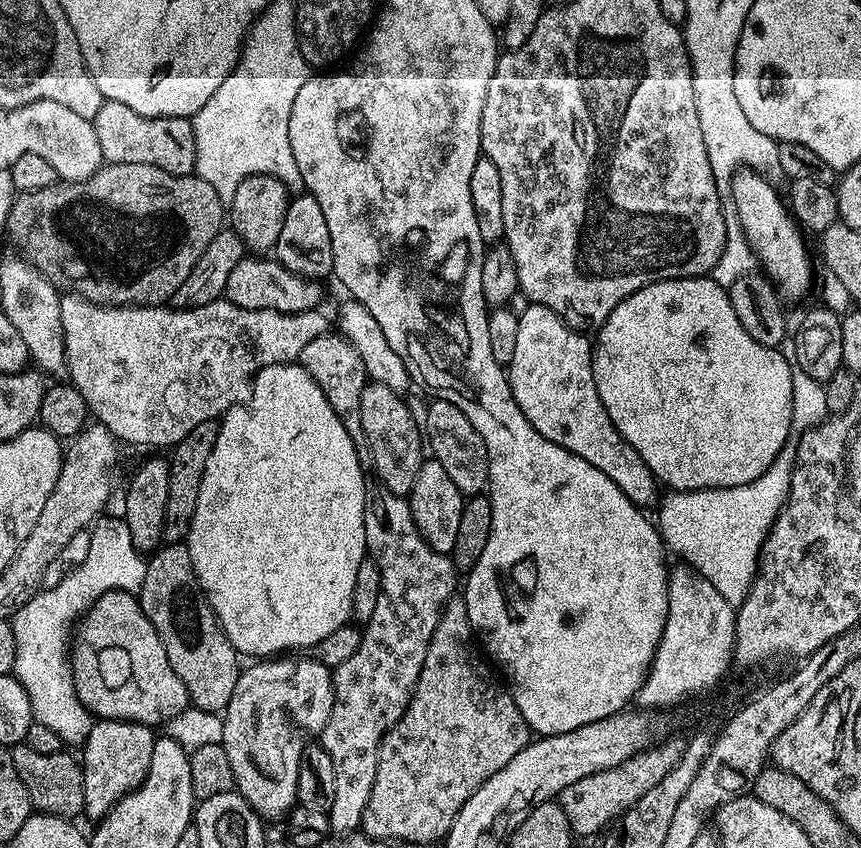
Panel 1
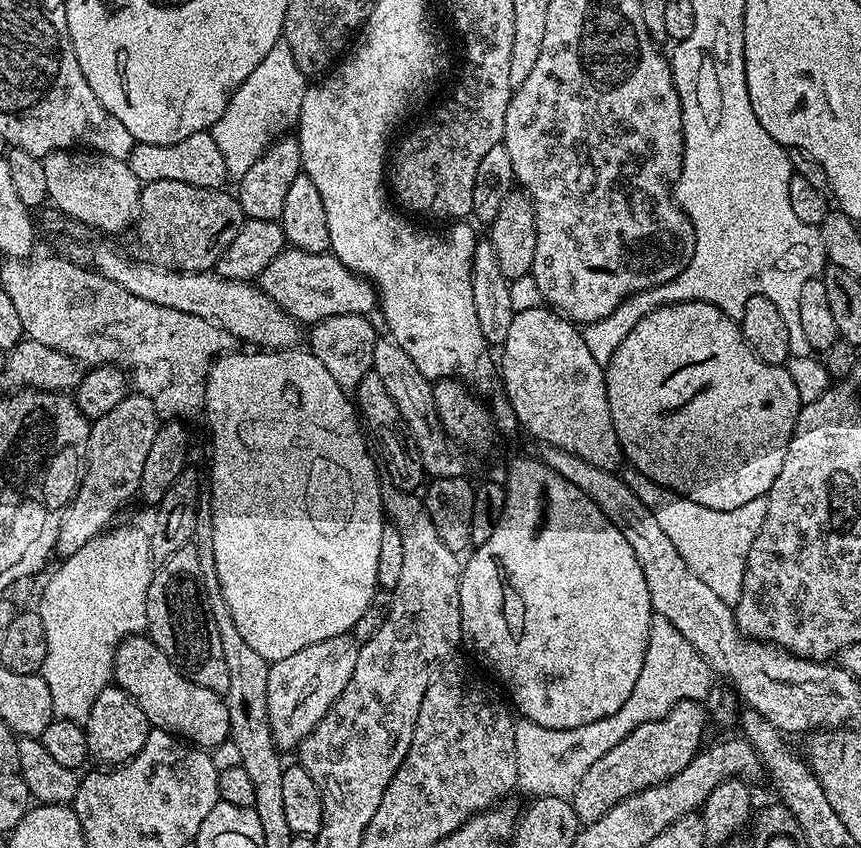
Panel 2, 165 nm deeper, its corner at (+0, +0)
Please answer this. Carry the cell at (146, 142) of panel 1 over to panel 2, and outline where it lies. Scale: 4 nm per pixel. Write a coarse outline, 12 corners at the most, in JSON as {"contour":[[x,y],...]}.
{"contour":[[211,131],[166,146],[133,143],[144,184],[223,189],[229,179]]}

